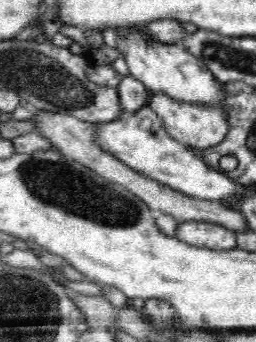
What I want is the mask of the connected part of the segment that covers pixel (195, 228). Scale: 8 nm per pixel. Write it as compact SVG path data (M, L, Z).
M186 221L179 223L175 236L188 245L214 250L234 249L237 235L216 222Z

